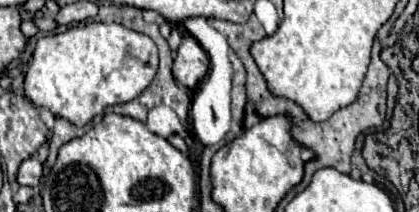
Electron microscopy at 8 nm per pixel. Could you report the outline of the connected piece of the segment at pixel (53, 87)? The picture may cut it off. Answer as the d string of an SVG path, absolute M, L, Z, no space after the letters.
M87 22L81 26L69 28L61 34L39 38L37 48L33 52L33 62L29 64L29 70L25 76L25 94L35 106L43 106L51 110L55 118L65 118L73 122L75 126L87 126L107 106L125 104L137 98L155 78L157 66L159 66L157 46L149 36L113 22L111 24Z

